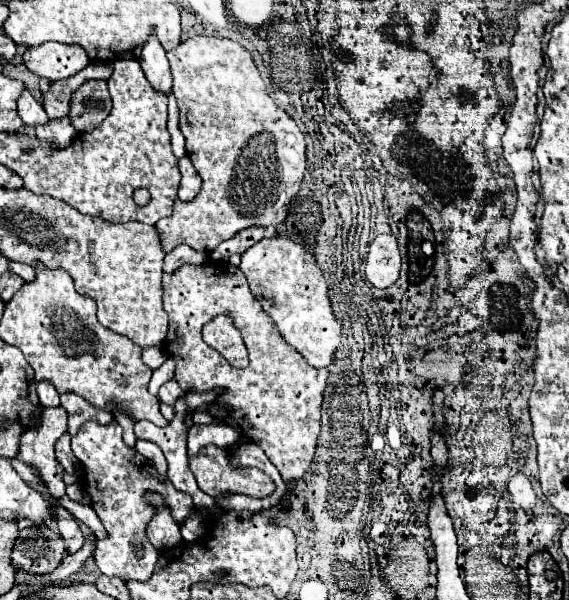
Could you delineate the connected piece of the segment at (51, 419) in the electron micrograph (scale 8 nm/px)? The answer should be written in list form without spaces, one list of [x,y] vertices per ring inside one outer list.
[[[61,406],[47,408],[41,414],[39,428],[23,432],[17,456],[25,464],[33,464],[41,472],[49,492],[53,492],[53,496],[57,498],[65,494],[65,482],[61,478],[61,466],[55,456],[55,442],[65,432],[67,432],[65,408]]]

